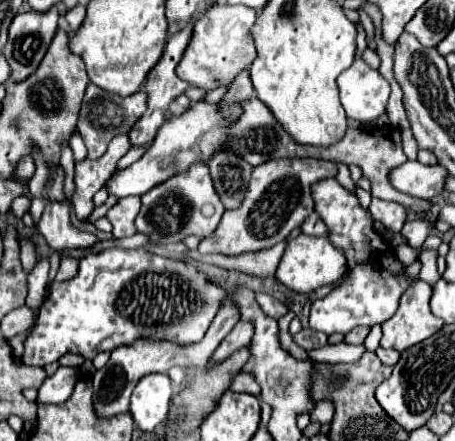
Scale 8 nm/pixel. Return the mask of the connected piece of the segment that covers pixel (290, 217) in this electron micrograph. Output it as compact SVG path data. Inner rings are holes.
M292 158L292 160L266 160L258 164L250 178L250 188L244 204L230 212L226 210L214 236L200 242L200 254L242 254L262 248L270 248L298 228L308 214L314 210L310 196L310 184L336 174L334 162L324 162L316 158Z

